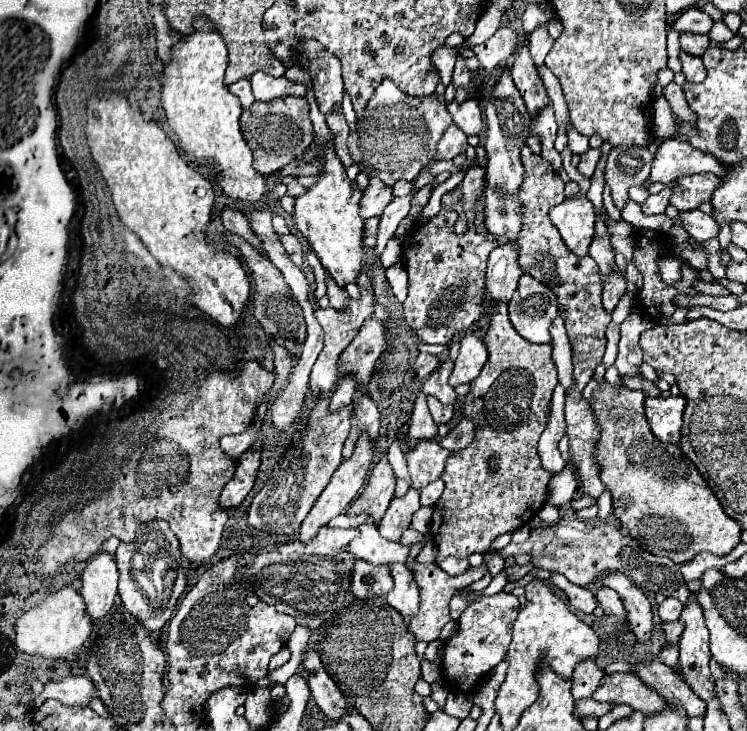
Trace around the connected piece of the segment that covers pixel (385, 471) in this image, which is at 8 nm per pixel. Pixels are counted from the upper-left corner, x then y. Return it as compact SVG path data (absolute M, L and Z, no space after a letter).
M383 455L379 463L373 467L365 489L353 501L347 515L353 517L359 513L369 513L375 521L379 521L393 497L395 497L395 475L387 461L387 455Z

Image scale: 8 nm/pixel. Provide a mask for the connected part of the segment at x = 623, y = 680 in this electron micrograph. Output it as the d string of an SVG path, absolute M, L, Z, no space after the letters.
M607 673L601 679L599 689L593 693L595 701L607 701L611 705L623 703L633 709L645 711L645 715L657 715L667 707L667 701L657 695L649 685L641 683L635 673Z

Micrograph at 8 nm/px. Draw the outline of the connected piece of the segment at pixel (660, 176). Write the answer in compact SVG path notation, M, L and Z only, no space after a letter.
M667 139L657 147L647 183L653 183L653 181L669 183L681 175L693 175L693 173L705 173L705 171L715 173L717 177L723 177L731 169L723 165L715 155L697 151L691 143L685 143L679 139Z

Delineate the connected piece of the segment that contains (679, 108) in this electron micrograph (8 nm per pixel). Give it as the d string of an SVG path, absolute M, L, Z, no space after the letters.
M675 81L665 89L665 97L667 97L667 101L669 101L669 105L671 105L673 113L675 113L681 121L691 123L691 125L695 127L695 121L697 121L697 119L695 119L695 115L693 115L691 107L687 105L687 99L685 99L683 89L681 89Z

